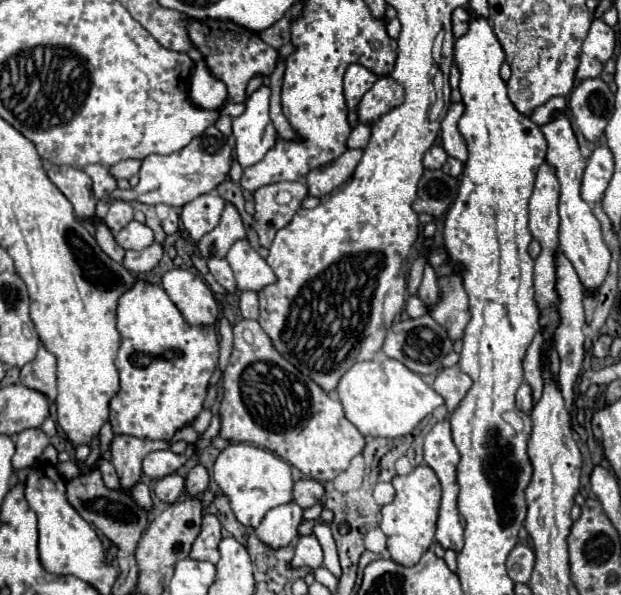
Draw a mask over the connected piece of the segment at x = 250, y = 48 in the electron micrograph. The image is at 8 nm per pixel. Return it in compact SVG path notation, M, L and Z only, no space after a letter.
M194 19L188 23L188 35L194 47L204 55L204 61L210 73L220 79L226 89L226 103L244 103L246 101L246 85L254 75L272 75L278 59L278 51L266 45L258 33L248 31L232 21L218 21L218 19Z

